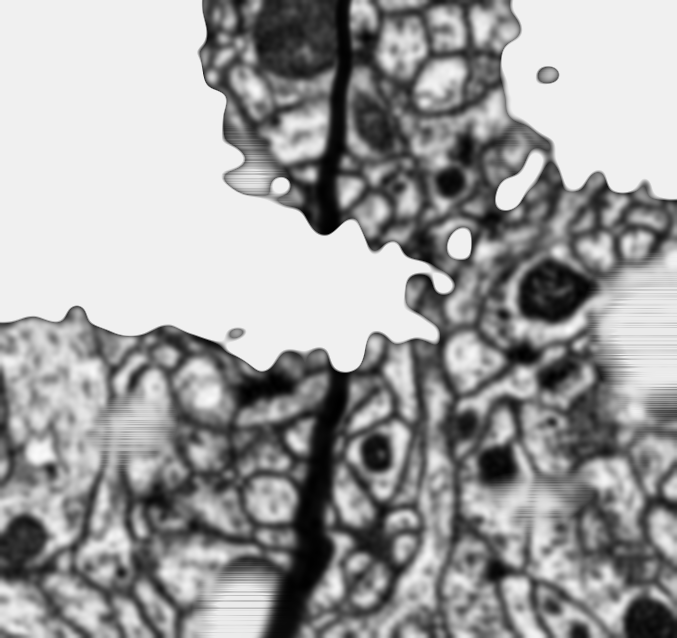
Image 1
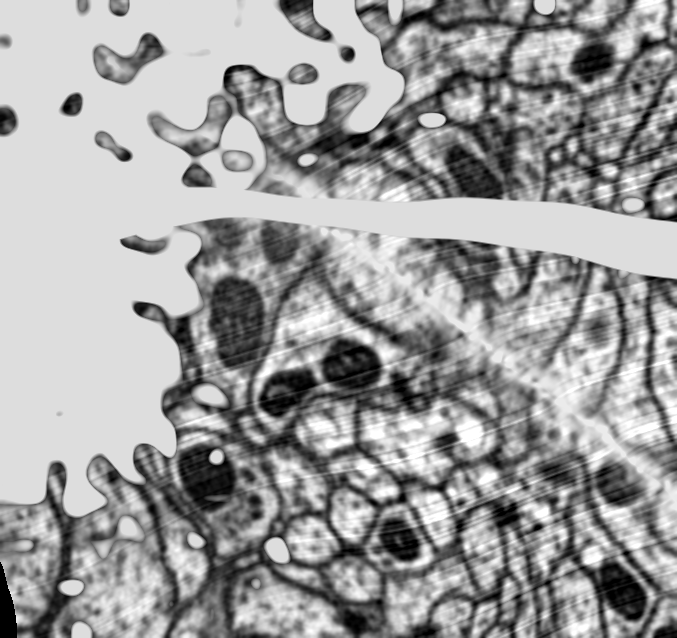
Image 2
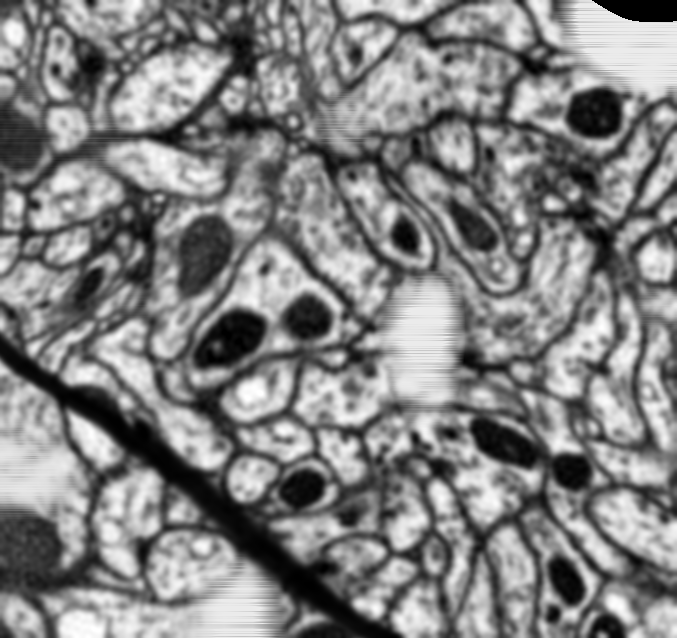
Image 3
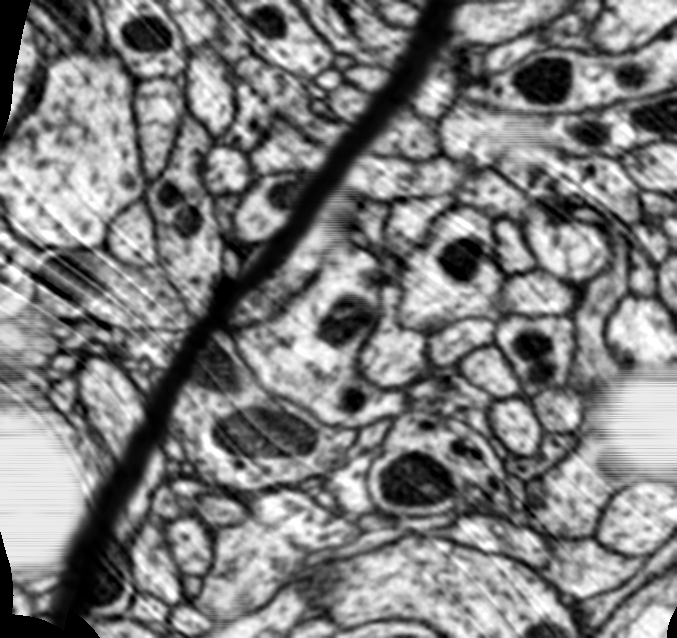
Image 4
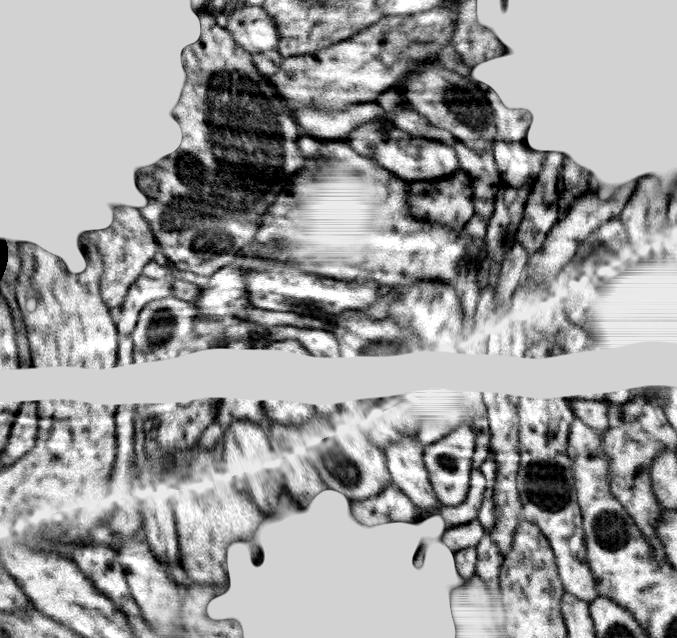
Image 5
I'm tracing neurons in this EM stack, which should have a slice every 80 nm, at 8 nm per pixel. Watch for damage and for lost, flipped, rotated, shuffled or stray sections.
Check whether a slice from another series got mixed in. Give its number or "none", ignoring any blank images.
none

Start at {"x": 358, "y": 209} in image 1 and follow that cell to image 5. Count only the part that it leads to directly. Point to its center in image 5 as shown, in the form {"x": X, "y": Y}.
{"x": 450, "y": 203}

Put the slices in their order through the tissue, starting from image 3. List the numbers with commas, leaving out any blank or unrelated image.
3, 2, 4, 5, 1

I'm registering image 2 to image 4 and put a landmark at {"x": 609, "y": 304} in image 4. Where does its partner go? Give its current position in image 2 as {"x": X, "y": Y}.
{"x": 460, "y": 593}

